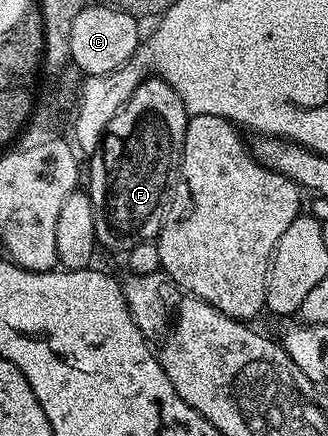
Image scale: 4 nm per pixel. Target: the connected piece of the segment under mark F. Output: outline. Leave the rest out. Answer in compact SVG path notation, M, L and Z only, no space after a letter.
M160 76L146 77L144 82L137 85L132 96L115 111L109 127L101 137L97 153L88 159L87 193L93 205L95 236L102 247L127 252L135 244L152 239L160 231L166 213L165 193L169 190L169 181L172 178L174 181L181 164L186 121L187 111L183 100L179 100L173 85Z

